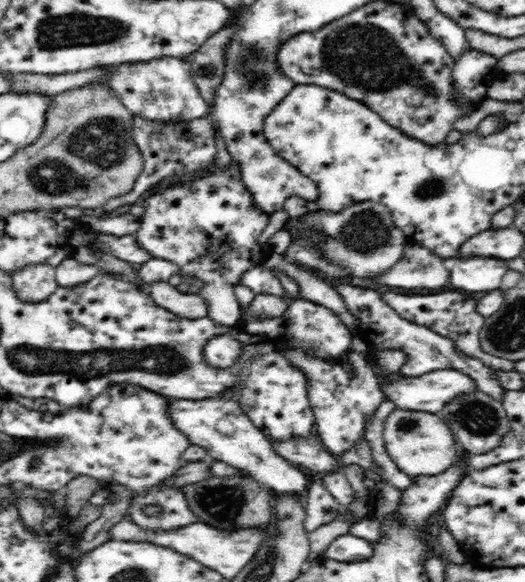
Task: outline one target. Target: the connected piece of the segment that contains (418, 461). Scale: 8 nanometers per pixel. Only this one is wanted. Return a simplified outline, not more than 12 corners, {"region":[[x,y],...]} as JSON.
{"region":[[394,409],[384,445],[409,477],[456,461],[456,440],[436,414]]}

